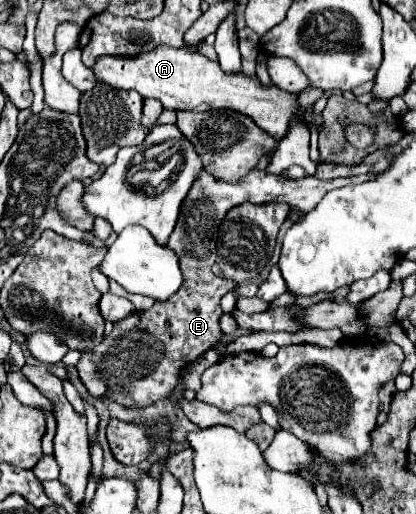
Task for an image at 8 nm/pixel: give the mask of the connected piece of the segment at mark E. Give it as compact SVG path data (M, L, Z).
M253 169L245 179L241 179L239 183L221 183L215 181L209 173L201 173L199 179L193 183L193 189L189 191L187 199L181 205L181 215L177 219L173 237L169 237L167 247L171 247L177 255L179 255L179 263L181 263L181 273L183 279L189 279L189 283L183 283L181 289L169 299L169 301L157 301L149 311L135 311L133 315L129 315L123 321L117 321L113 325L113 331L109 335L105 335L105 339L93 349L93 351L83 351L81 359L77 363L77 371L81 381L85 383L85 387L89 389L89 393L93 397L105 397L109 395L111 399L115 399L117 403L123 405L139 405L139 407L147 407L155 401L167 399L169 393L179 385L179 373L181 367L187 361L197 359L203 351L211 349L219 337L221 337L221 327L219 327L219 319L223 315L221 311L221 297L235 289L233 281L221 279L217 277L211 267L215 263L215 243L217 243L217 229L225 217L225 213L239 203L251 201L251 203L277 203L277 201L285 201L289 203L289 207L297 207L301 213L309 213L323 197L325 193L337 189L337 187L345 187L345 185L357 185L357 183L365 183L373 177L377 177L379 173L367 173L367 175L359 175L359 177L339 177L339 179L317 179L317 177L301 177L301 179L281 179L279 175L267 175L265 171L257 171Z

